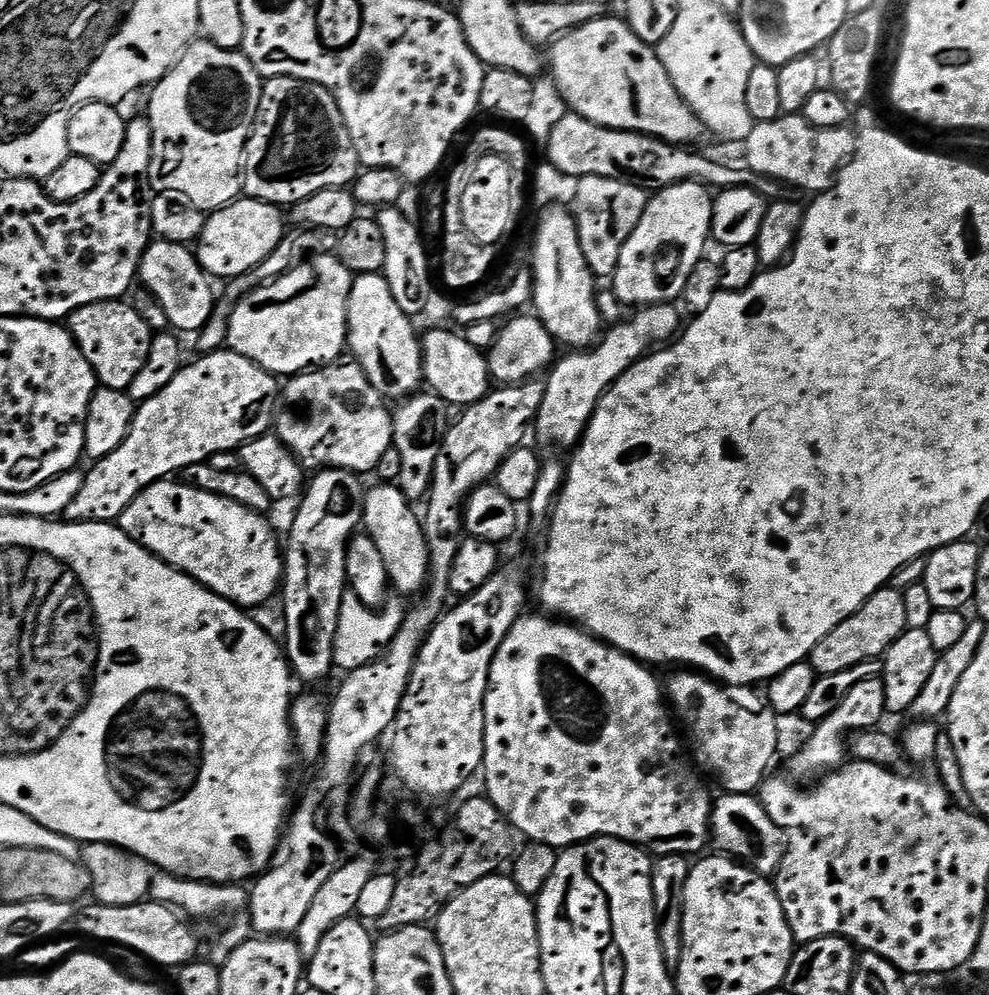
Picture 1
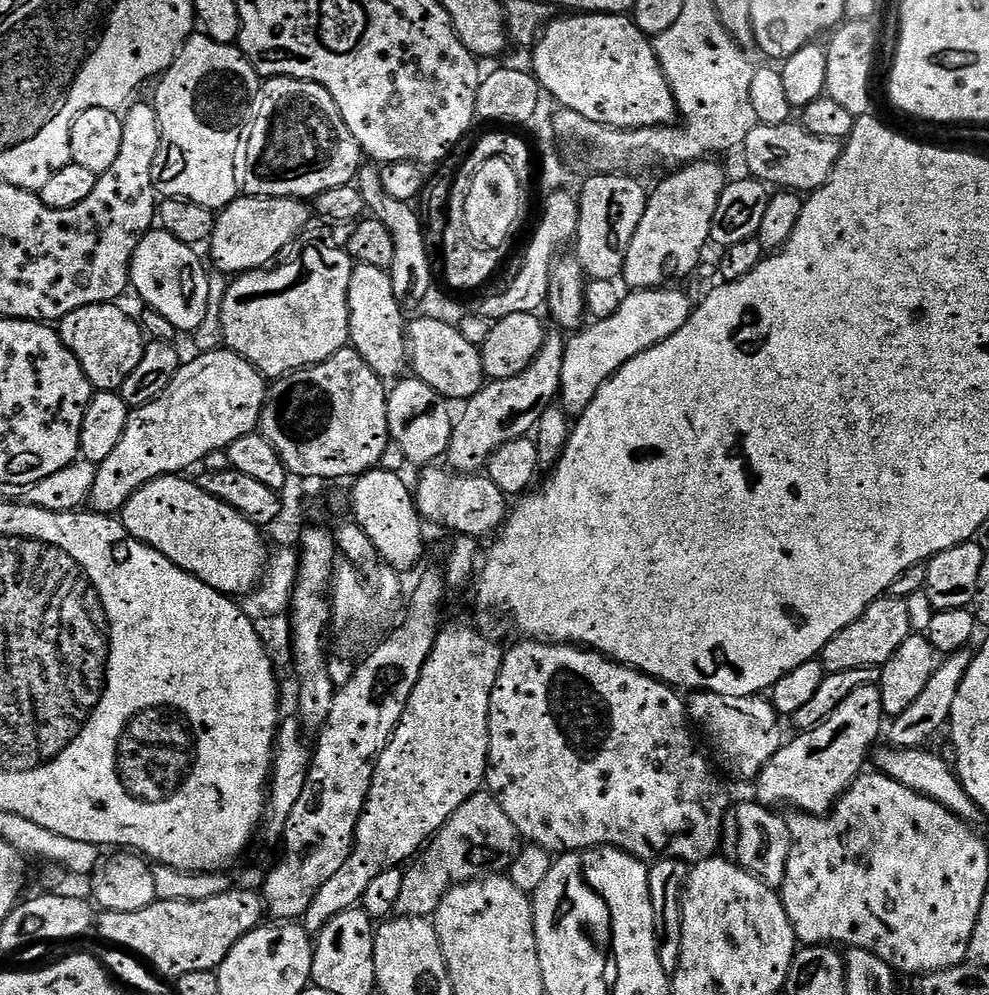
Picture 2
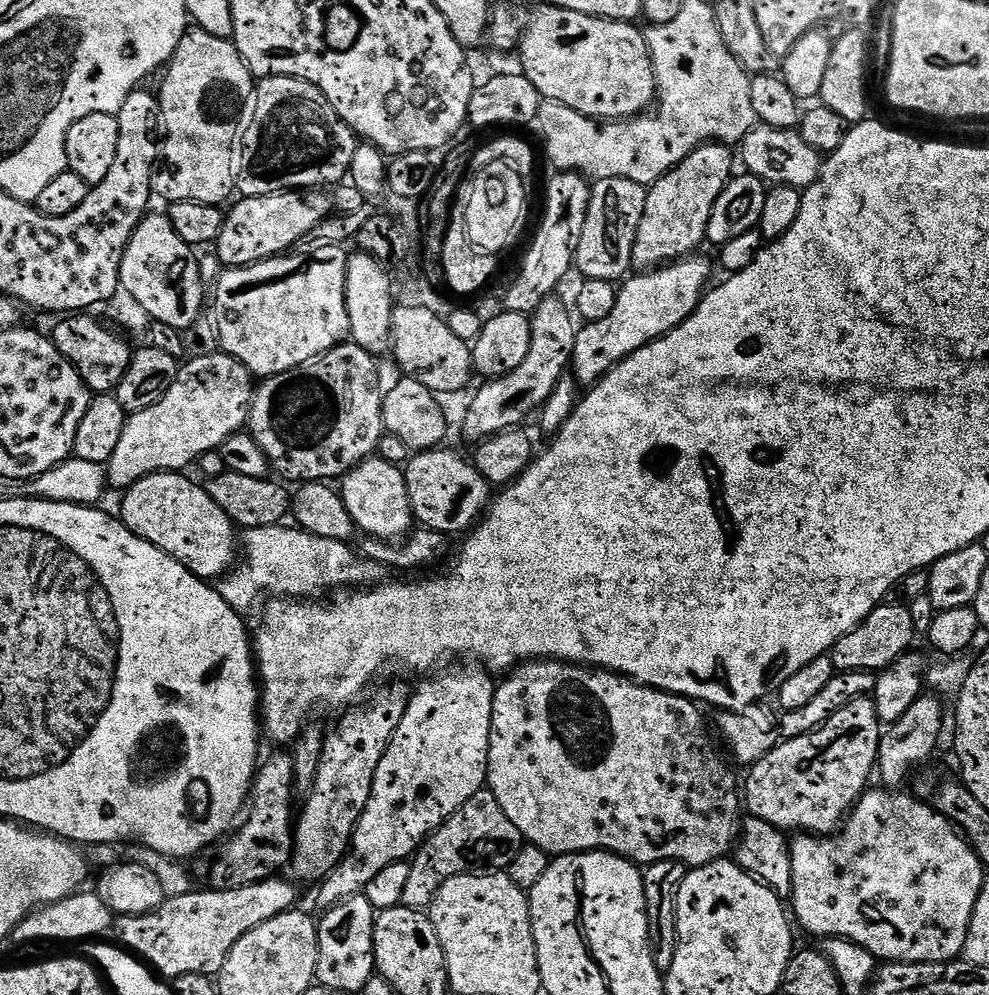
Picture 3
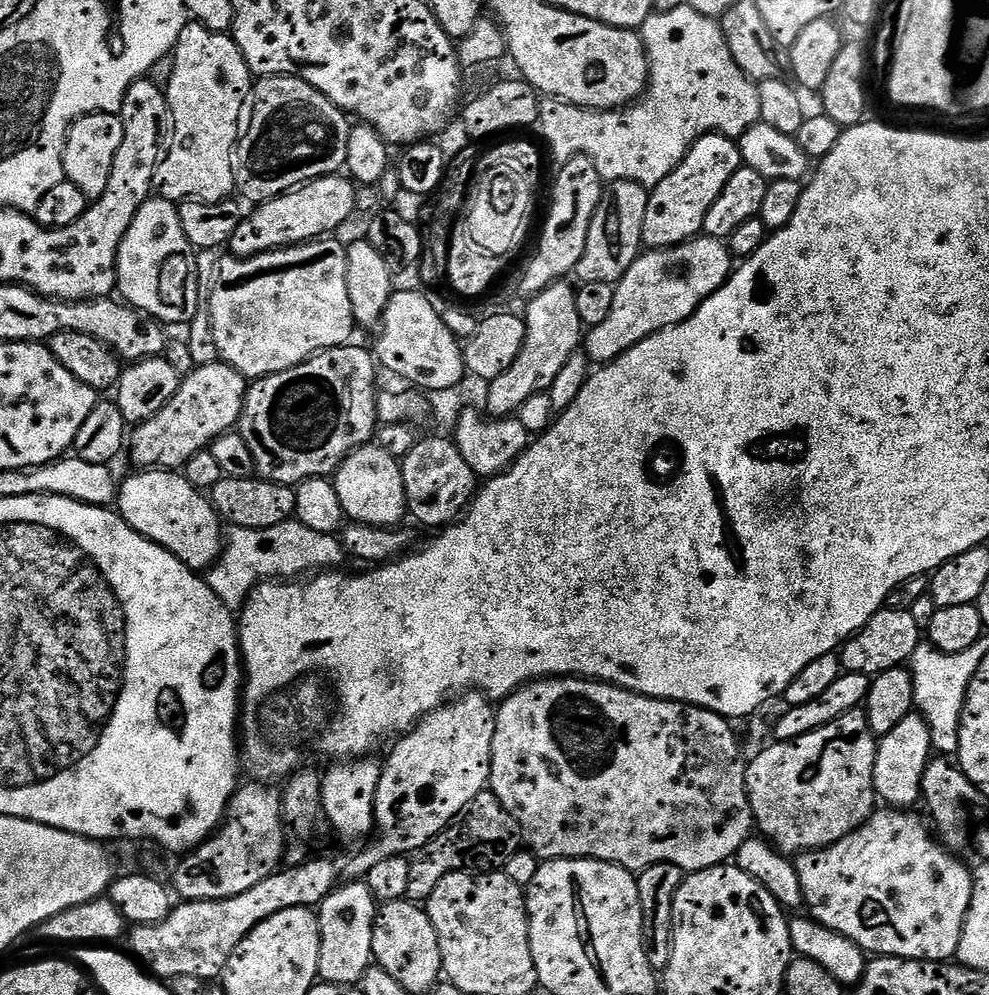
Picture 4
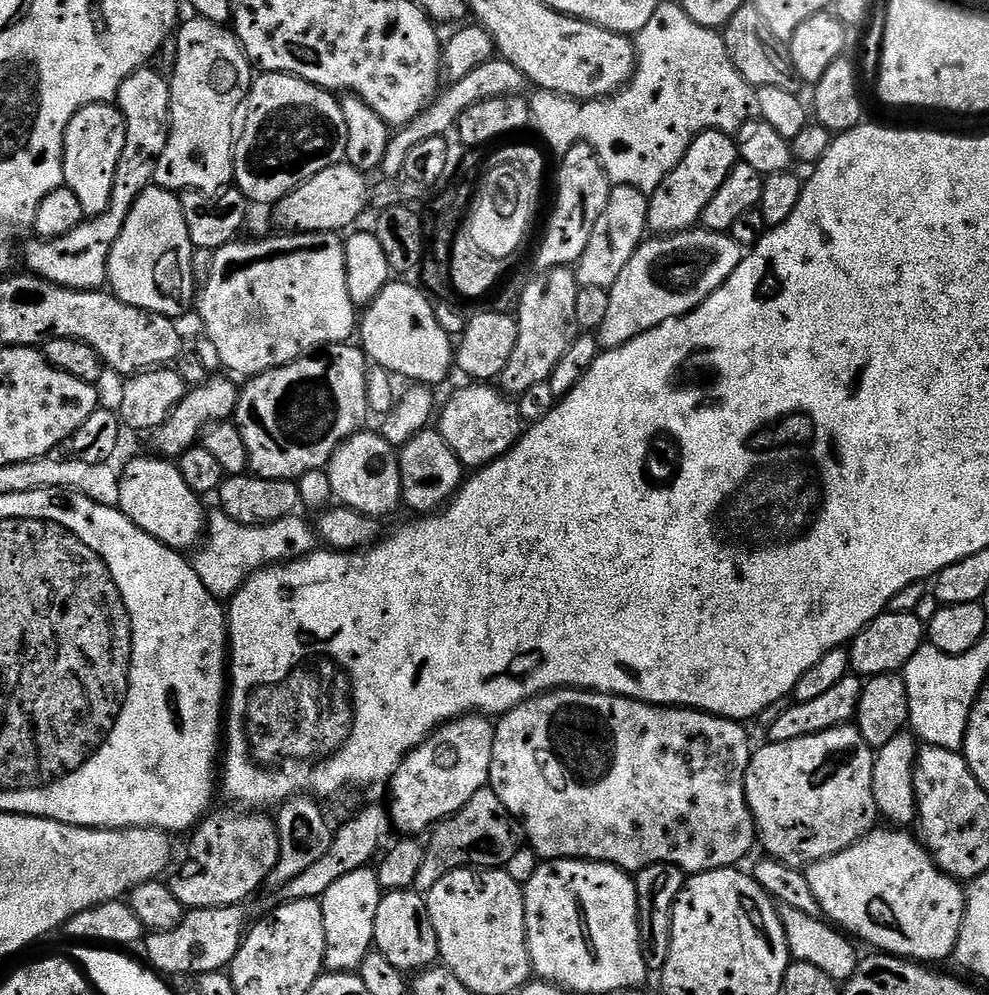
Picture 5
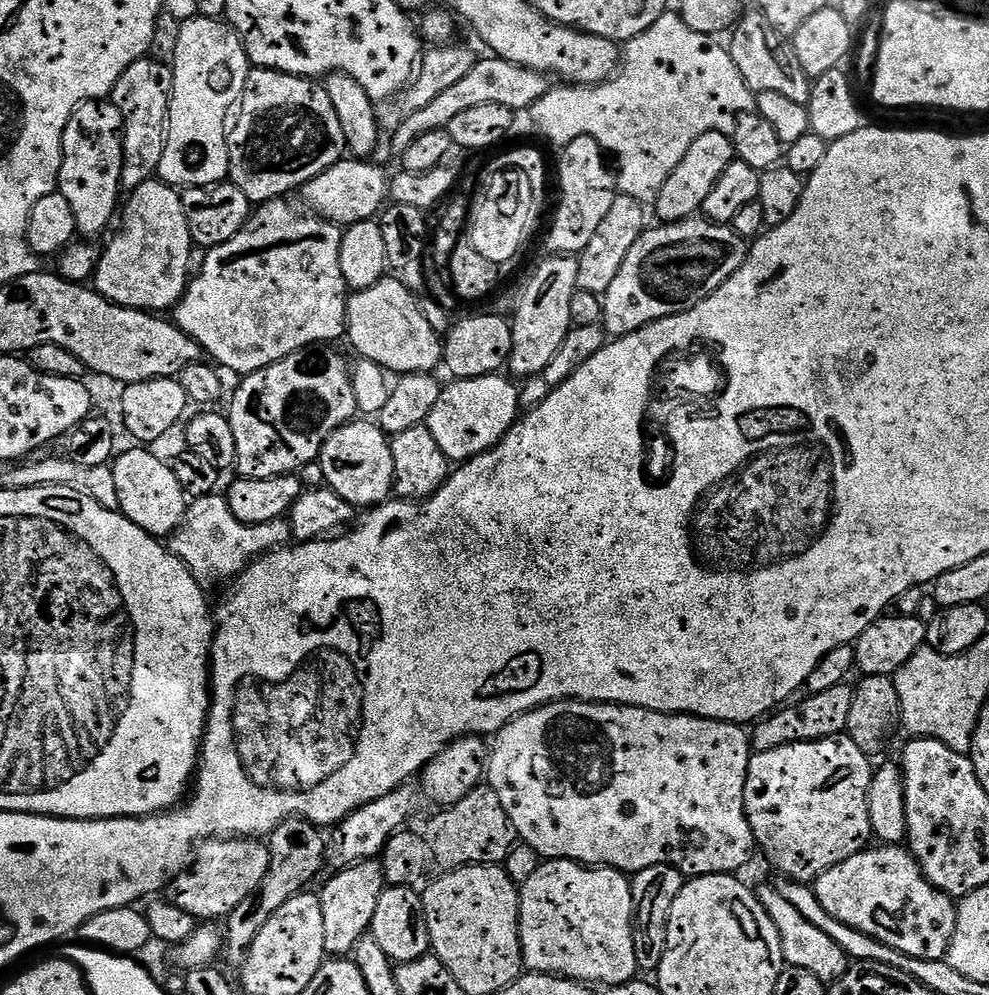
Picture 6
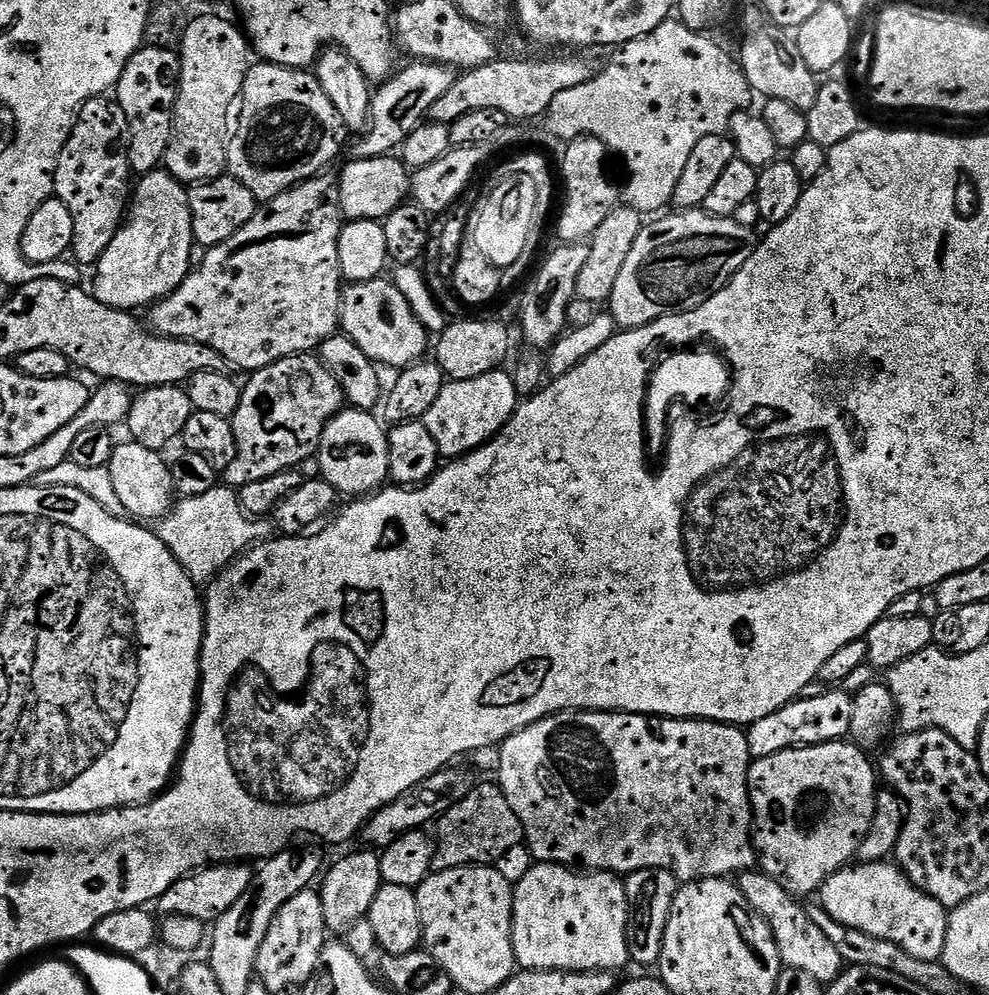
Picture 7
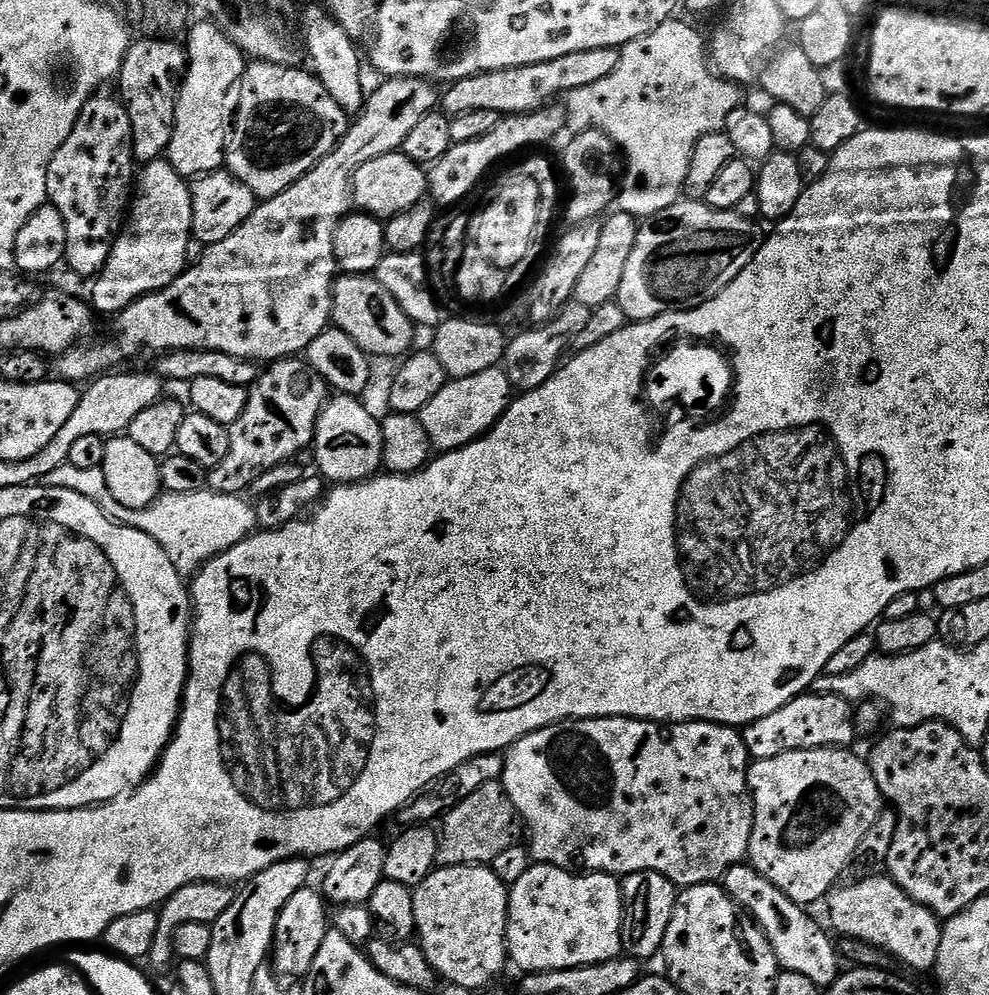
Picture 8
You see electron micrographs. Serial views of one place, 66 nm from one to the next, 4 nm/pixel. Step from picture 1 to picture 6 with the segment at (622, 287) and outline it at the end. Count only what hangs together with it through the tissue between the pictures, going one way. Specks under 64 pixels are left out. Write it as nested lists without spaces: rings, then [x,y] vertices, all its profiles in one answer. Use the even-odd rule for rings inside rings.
[[[707,132],[702,134],[686,150],[686,158],[678,162],[678,170],[666,178],[666,186],[658,193],[654,201],[657,221],[666,224],[676,224],[679,220],[691,220],[700,212],[702,202],[706,202],[706,197],[710,195],[710,190],[714,190],[714,182],[722,178],[722,173],[726,171],[726,166],[730,166],[732,160],[737,159],[736,148],[732,145],[732,137],[726,132]]]

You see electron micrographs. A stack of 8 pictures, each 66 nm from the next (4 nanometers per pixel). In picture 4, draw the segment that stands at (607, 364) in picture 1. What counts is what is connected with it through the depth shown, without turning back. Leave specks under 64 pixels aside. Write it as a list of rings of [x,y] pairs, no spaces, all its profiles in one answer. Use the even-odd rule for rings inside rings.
[[[703,234],[684,244],[648,250],[637,256],[615,285],[613,306],[606,320],[587,329],[582,340],[584,355],[593,365],[609,364],[647,336],[690,318],[701,302],[728,281],[734,271],[732,262],[734,256],[725,241]]]

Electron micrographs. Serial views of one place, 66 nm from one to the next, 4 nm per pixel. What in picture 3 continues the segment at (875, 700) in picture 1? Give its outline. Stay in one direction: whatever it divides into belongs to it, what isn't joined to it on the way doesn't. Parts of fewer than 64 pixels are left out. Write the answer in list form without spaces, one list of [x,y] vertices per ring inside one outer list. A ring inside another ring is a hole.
[[[872,696],[854,698],[838,714],[834,714],[821,728],[808,732],[793,740],[784,740],[769,750],[757,764],[747,769],[748,785],[743,785],[746,808],[757,820],[770,822],[785,834],[815,834],[826,836],[835,833],[843,825],[847,815],[856,807],[861,796],[869,787],[868,779],[873,779],[874,769],[880,754],[882,723]]]

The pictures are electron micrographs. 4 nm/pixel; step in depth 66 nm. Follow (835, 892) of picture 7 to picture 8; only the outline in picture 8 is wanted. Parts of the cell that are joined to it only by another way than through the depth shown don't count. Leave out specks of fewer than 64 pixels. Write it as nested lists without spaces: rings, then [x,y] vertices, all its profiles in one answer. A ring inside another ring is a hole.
[[[872,874],[869,880],[860,880],[857,884],[852,884],[849,888],[837,887],[835,891],[827,897],[828,916],[832,919],[832,924],[841,933],[841,937],[849,940],[861,940],[867,944],[873,944],[876,948],[883,950],[893,961],[901,960],[908,968],[913,968],[916,972],[924,972],[935,969],[938,958],[938,946],[940,945],[940,929],[942,927],[941,917],[935,916],[926,906],[914,902],[899,884],[895,884],[887,875]]]

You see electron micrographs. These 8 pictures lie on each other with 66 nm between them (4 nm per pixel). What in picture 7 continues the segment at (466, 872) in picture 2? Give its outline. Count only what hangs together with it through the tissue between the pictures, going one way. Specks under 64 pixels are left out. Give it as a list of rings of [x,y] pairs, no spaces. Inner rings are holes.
[[[477,783],[476,787],[462,798],[444,816],[435,821],[434,843],[439,859],[449,868],[461,866],[488,866],[498,859],[510,846],[518,846],[524,840],[524,828],[518,814],[510,810],[510,802],[502,794],[499,783]]]

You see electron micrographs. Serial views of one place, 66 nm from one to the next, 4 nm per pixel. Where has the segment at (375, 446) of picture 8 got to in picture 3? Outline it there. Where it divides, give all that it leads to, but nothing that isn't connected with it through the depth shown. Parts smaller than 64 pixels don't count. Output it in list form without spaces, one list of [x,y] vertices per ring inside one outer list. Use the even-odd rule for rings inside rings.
[[[379,458],[363,460],[343,477],[342,484],[344,484],[342,497],[345,508],[361,533],[364,531],[364,534],[369,537],[390,541],[409,535],[414,524],[414,517],[404,474],[397,465]]]

